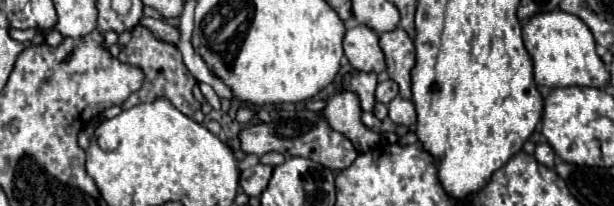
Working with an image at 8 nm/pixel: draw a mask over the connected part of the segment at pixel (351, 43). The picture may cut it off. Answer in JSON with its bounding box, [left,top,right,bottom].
[344,26,386,74]

